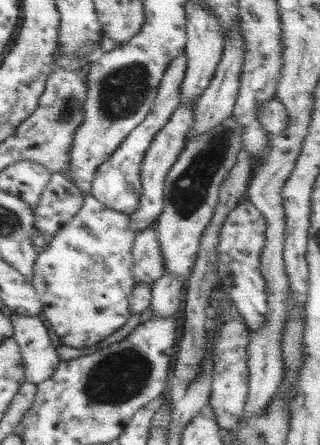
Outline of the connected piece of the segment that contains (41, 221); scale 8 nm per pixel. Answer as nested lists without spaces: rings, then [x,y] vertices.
[[[52,173],[40,195],[40,203],[33,210],[34,229],[54,235],[80,211],[83,193],[69,178]]]

